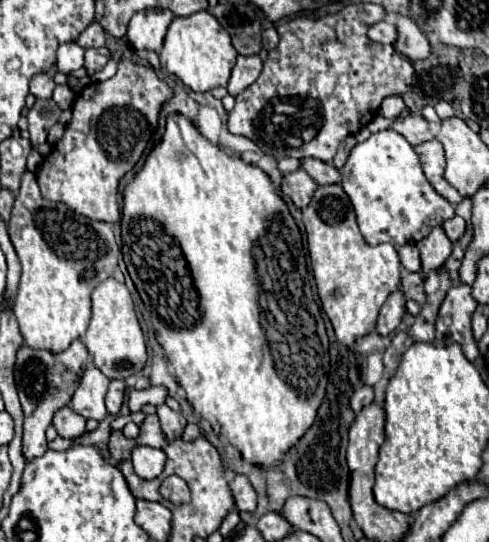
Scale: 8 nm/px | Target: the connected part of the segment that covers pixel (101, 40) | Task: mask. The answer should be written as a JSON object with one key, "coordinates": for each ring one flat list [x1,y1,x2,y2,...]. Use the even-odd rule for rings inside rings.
{"coordinates":[[93,22,81,32,81,36,77,38,77,44,81,48,101,48,105,46,105,30,97,22]]}

